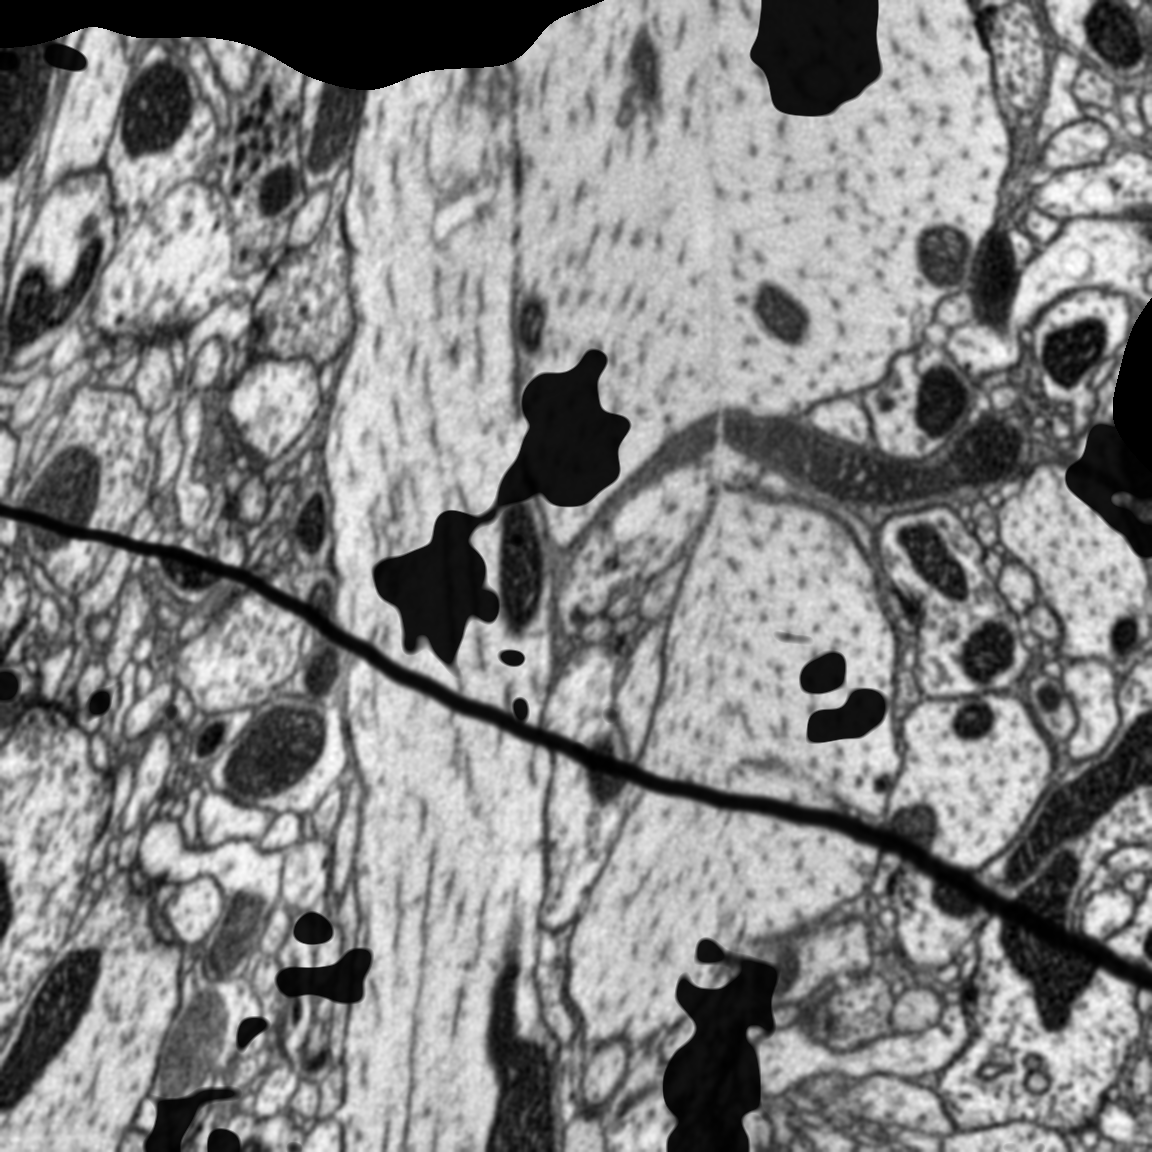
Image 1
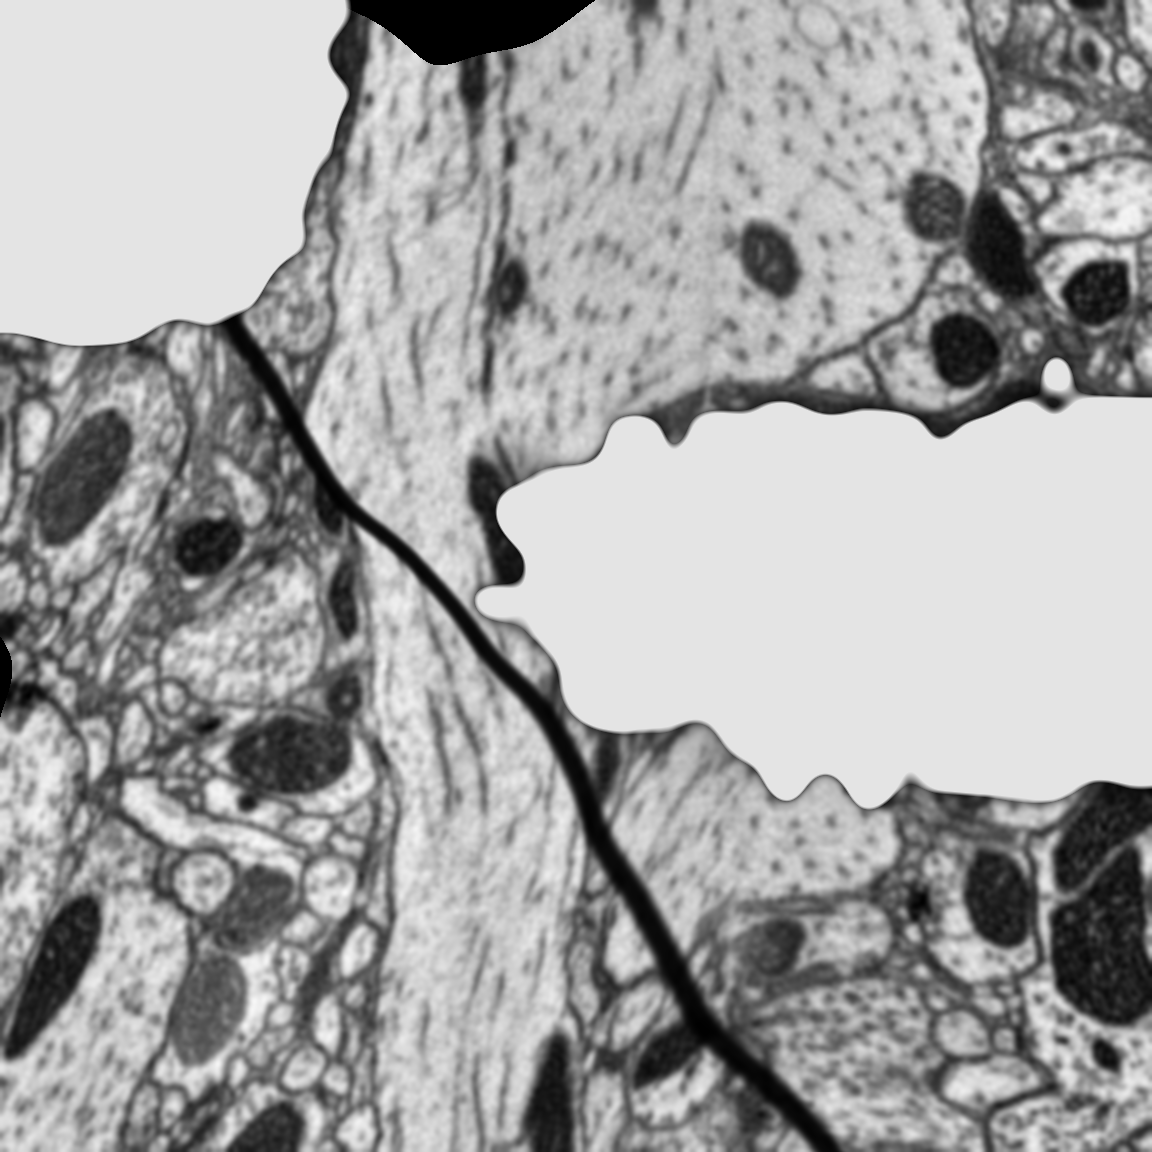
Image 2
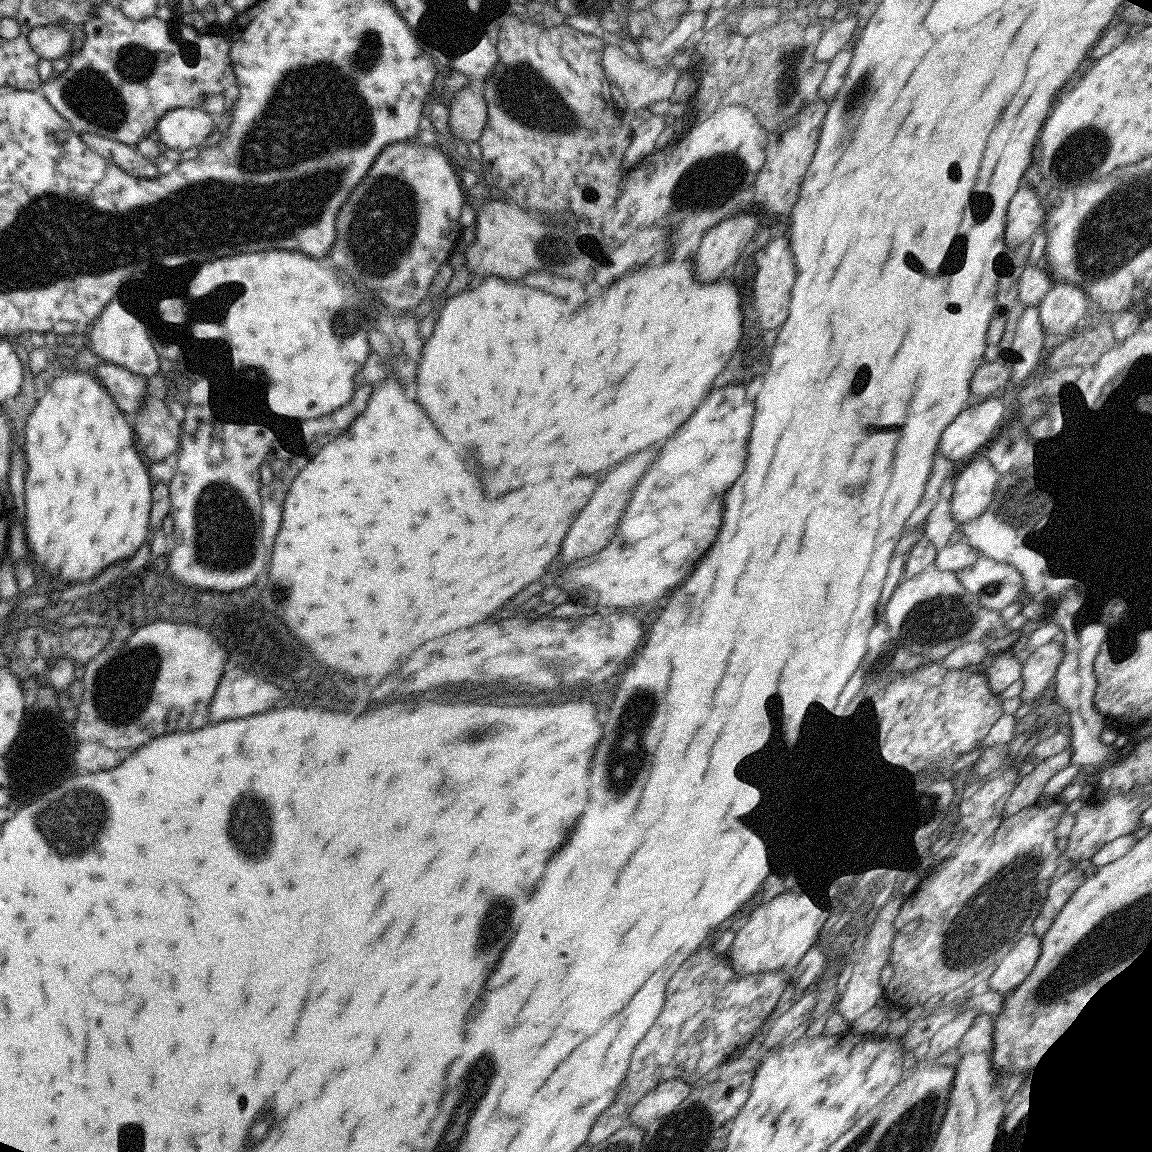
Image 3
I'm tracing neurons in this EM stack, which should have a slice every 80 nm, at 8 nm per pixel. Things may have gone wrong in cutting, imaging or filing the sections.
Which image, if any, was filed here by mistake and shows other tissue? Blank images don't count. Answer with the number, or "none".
none

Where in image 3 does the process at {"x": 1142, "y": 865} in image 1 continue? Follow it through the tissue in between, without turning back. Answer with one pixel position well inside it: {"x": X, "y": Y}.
{"x": 125, "y": 157}

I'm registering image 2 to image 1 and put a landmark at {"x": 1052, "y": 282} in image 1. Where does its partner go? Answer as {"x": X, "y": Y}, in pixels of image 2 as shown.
{"x": 1055, "y": 239}

